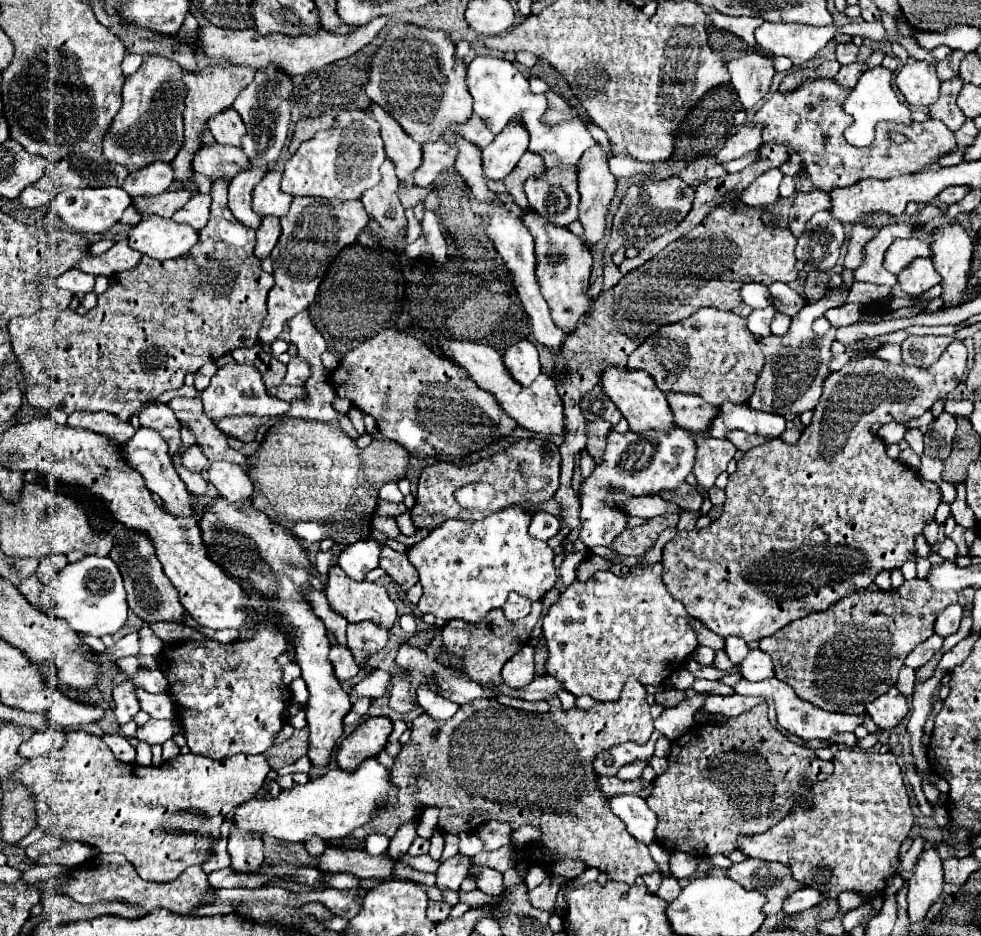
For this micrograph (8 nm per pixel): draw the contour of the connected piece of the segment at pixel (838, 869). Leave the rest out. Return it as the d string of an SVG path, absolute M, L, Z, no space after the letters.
M841 748L833 764L833 774L825 782L813 784L811 808L795 808L787 818L783 818L767 832L753 838L741 838L739 848L749 858L777 860L789 866L793 878L805 882L805 886L821 890L821 894L825 894L827 898L837 898L845 890L853 890L863 894L865 898L873 898L885 886L883 878L889 878L897 872L899 846L913 826L913 812L903 784L903 774L891 752L871 754L855 748Z

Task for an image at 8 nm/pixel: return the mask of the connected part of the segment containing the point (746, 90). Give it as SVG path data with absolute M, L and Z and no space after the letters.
M749 52L737 60L731 60L727 68L731 74L731 84L737 90L737 96L745 110L751 110L767 96L775 76L771 60Z

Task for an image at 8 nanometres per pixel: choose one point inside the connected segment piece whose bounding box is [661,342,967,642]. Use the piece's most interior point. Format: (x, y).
(755, 569)

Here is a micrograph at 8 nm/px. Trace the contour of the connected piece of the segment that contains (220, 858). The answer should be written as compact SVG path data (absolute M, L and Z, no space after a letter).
M234 806L231 812L227 814L227 818L225 819L222 827L220 828L221 838L218 844L215 844L215 848L213 848L213 854L211 854L211 858L209 858L209 860L205 860L205 862L201 864L201 868L205 870L205 874L211 874L211 872L213 872L213 870L217 870L217 868L225 868L225 866L229 866L227 841L232 825L231 816L233 816L237 808L238 806Z

